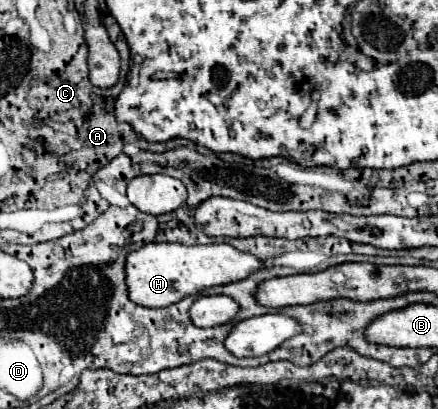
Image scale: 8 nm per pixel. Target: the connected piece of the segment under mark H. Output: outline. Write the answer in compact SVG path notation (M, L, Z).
M149 243L139 251L127 255L127 287L129 297L143 307L167 307L189 295L197 295L213 285L229 285L247 279L251 273L265 267L259 257L239 251L227 243L215 245L177 245L177 243Z

